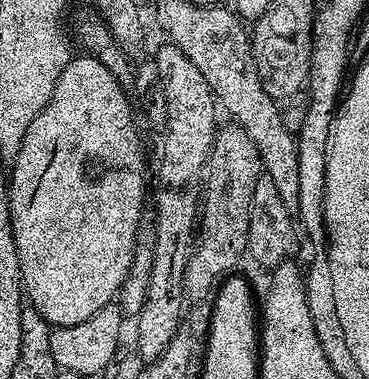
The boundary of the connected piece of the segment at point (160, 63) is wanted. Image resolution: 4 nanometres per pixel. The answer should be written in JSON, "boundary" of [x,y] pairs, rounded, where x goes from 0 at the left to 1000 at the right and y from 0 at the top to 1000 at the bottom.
{"boundary":[[[444,113],[444,121],[423,140],[423,158],[417,158],[417,174],[428,187],[428,208],[439,240],[447,245],[450,261],[450,325],[439,343],[439,359],[444,359],[444,396],[434,404],[434,438],[423,446],[423,628],[407,639],[407,654],[412,660],[412,702],[407,704],[407,736],[401,739],[401,765],[396,768],[396,789],[390,805],[382,810],[369,847],[369,910],[379,918],[379,931],[393,942],[393,955],[409,958],[423,945],[436,942],[450,926],[450,916],[461,905],[461,894],[472,894],[466,887],[469,858],[477,858],[480,844],[480,807],[485,794],[485,747],[488,747],[488,712],[491,686],[504,665],[515,660],[515,649],[526,636],[526,607],[537,594],[537,544],[547,530],[547,459],[564,443],[564,412],[575,396],[575,383],[585,372],[585,356],[591,348],[591,327],[585,330],[585,288],[591,298],[591,269],[583,256],[575,253],[575,232],[558,219],[558,208],[547,208],[547,187],[537,187],[537,177],[526,177],[526,166],[515,166],[515,156],[504,156],[504,145],[493,145],[493,135],[480,119],[463,113]]]}

